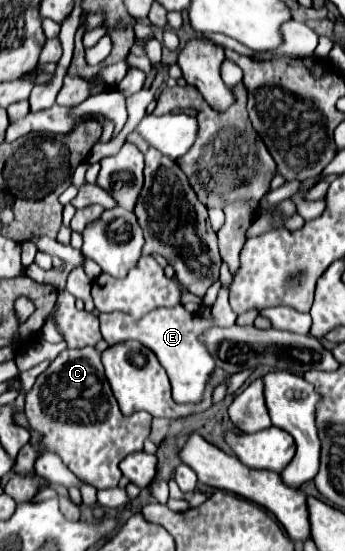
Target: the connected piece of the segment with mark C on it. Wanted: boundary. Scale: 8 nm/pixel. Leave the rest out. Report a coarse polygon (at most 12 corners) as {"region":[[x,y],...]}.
{"region":[[95,347],[61,351],[25,415],[69,471],[117,487],[149,413],[119,411]]}

